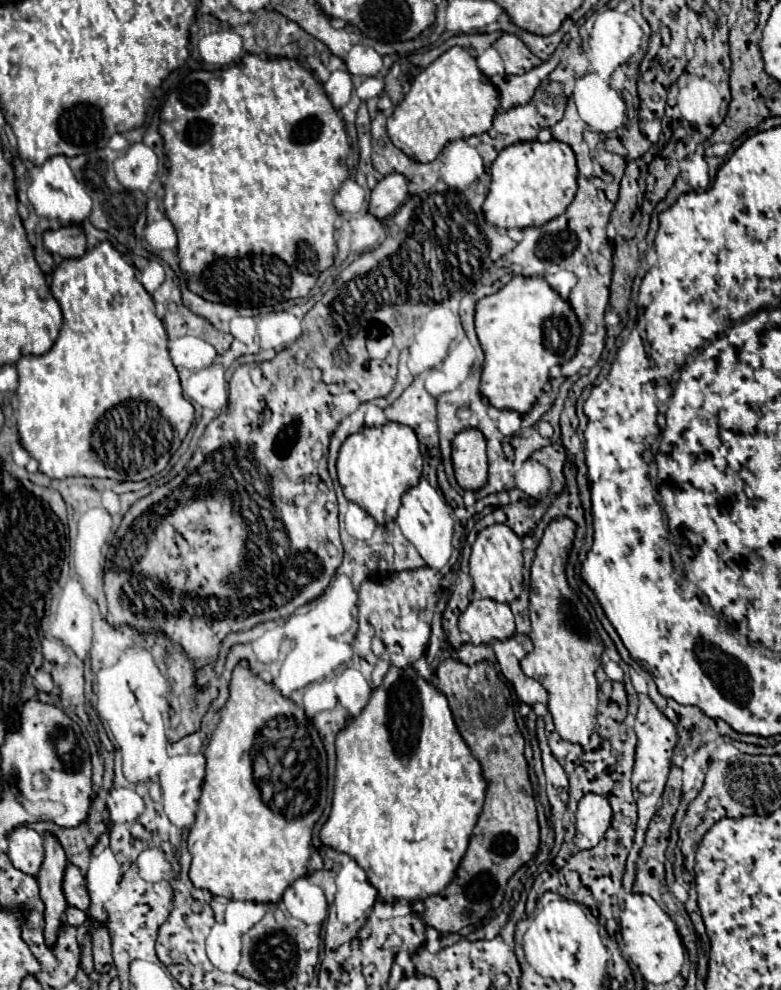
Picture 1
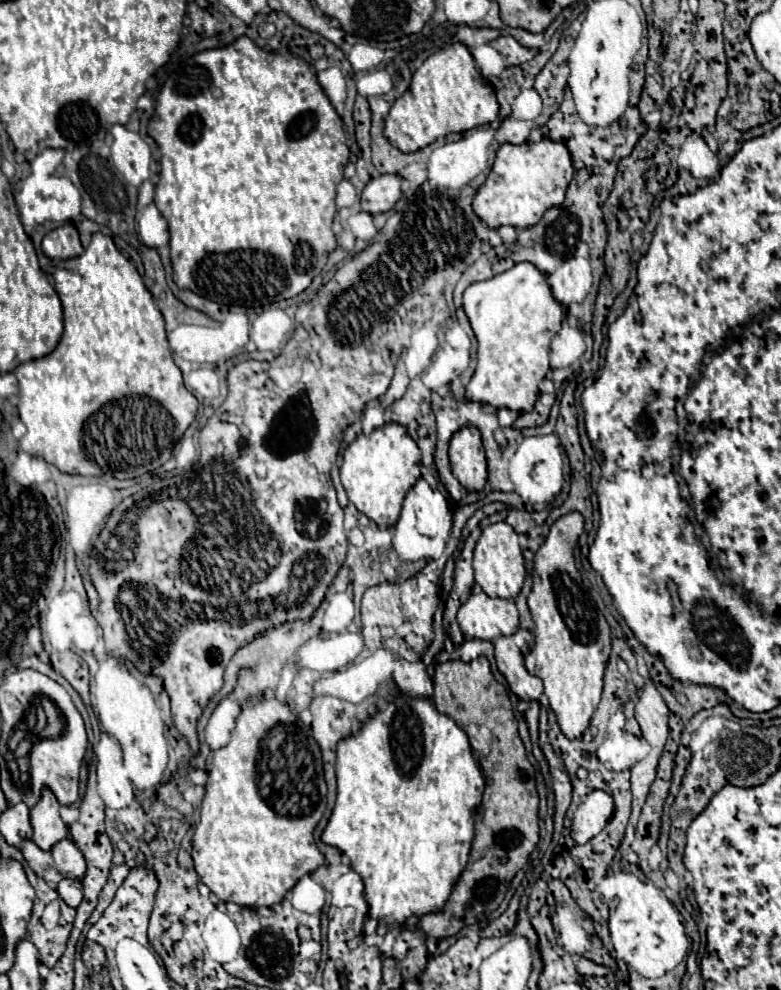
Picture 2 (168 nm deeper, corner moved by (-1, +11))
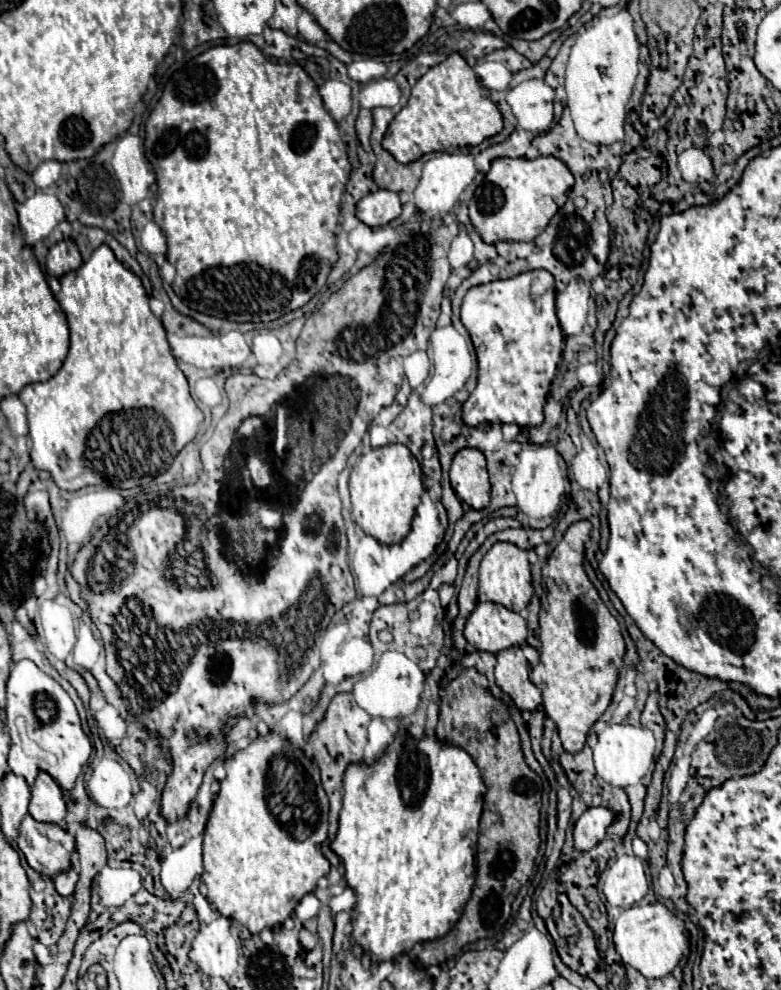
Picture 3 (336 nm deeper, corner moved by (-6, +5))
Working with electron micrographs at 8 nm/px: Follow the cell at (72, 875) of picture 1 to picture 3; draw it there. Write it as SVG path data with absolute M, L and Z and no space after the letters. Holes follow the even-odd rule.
M26 816L20 824L20 838L16 844L26 856L30 868L42 876L54 878L56 874L72 868L76 840L62 826L48 826Z

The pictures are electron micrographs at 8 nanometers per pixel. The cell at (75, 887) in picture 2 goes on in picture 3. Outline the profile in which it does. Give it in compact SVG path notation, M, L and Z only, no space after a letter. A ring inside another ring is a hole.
M68 870L68 872L58 874L58 876L54 878L54 884L56 884L58 894L62 894L62 896L66 896L66 898L72 898L72 896L74 896L76 882L78 882L78 874L76 874L76 870Z

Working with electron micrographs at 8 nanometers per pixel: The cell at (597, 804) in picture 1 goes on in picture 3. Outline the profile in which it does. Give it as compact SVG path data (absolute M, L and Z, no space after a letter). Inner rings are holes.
M606 806L588 808L574 826L574 848L586 852L594 848L606 834L608 826L614 822L614 812Z

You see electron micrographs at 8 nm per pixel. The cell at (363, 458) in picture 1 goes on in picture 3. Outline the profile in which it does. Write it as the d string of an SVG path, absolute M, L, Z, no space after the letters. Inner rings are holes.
M386 444L360 456L358 468L350 472L350 498L354 522L382 544L396 544L408 534L420 496L424 494L422 470L404 444Z

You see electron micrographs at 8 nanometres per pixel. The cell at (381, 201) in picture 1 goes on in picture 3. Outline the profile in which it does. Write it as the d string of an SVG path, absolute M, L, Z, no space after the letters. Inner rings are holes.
M376 190L358 202L356 216L368 226L384 226L400 216L400 198L390 190Z

